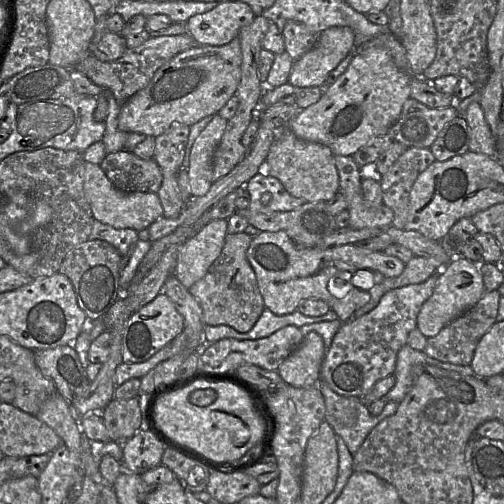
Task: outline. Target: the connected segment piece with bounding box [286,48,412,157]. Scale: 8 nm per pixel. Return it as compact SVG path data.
M362 48L357 50L346 71L325 89L320 100L305 109L286 126L298 138L326 145L333 155L352 156L375 137L385 135L399 118L404 102L411 96L412 73L400 70L384 48Z

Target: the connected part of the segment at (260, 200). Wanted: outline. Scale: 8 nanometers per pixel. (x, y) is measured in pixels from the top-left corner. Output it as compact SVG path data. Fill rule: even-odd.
M265 170L254 175L244 187L250 195L250 204L248 209L252 212L271 213L291 211L306 203L303 198L292 196L277 178L268 175Z

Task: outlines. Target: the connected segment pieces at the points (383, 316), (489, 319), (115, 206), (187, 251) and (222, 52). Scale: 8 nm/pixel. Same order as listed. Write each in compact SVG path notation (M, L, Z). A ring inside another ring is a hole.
M439 272L419 284L385 293L370 312L344 322L335 336L321 367L321 379L337 394L362 397L377 381L393 375L397 354L407 344L409 333L417 327L422 305L431 297Z
M486 290L473 307L452 320L436 336L427 339L425 354L446 363L470 365L479 341L497 321L500 297L501 294L498 290Z
M85 161L83 189L95 220L116 229L131 228L140 231L163 216L163 207L156 193L120 191L109 180L99 164Z
M216 219L182 244L174 270L182 285L188 289L206 275L220 255L227 234L227 220Z
M239 36L223 46L196 45L176 54L162 65L146 87L121 105L118 129L127 133L140 133L157 137L176 125L191 126L206 116L213 116L236 93L241 78L242 53Z

